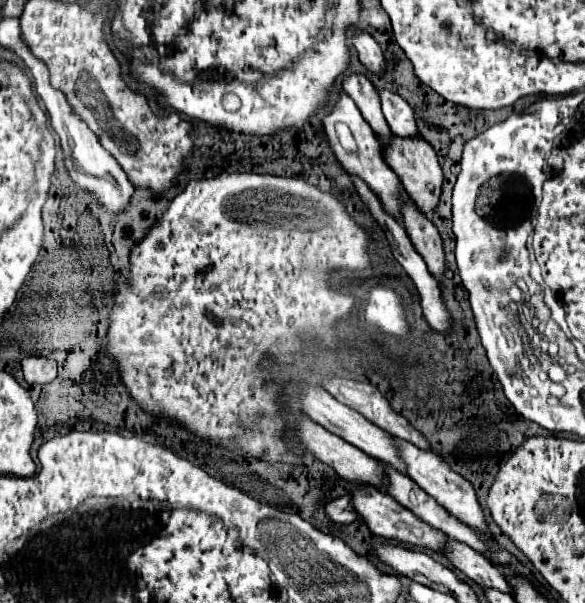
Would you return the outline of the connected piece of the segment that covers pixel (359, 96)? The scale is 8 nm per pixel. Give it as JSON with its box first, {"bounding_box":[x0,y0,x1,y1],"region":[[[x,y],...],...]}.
{"bounding_box":[342,75,392,145],"region":[[[346,75],[342,87],[344,87],[344,93],[356,103],[362,117],[368,121],[368,125],[378,135],[382,145],[386,145],[392,139],[392,131],[382,115],[380,97],[378,97],[374,85],[370,83],[370,79],[364,75]]]}

